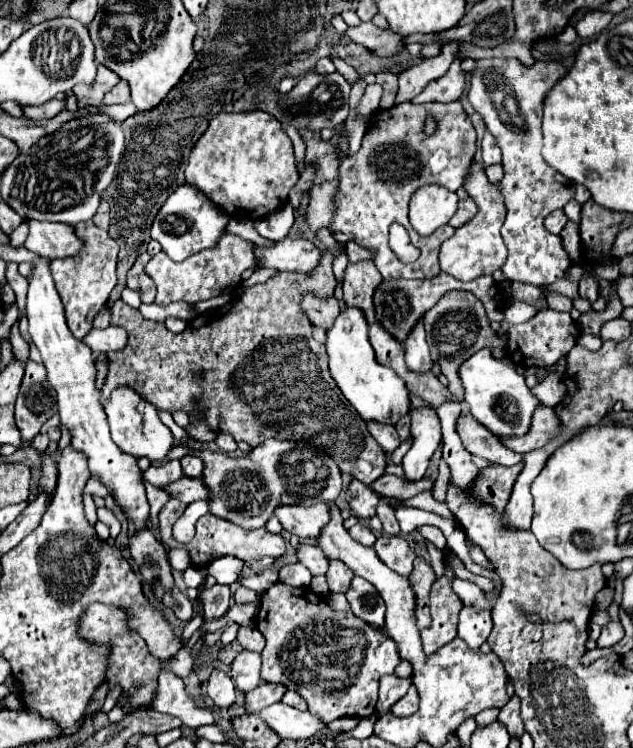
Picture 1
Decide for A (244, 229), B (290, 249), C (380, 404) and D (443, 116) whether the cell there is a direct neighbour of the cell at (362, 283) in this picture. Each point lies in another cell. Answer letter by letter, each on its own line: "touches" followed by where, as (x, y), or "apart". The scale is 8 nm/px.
A: apart
B: apart
C: touches (361, 312)
D: touches (377, 269)

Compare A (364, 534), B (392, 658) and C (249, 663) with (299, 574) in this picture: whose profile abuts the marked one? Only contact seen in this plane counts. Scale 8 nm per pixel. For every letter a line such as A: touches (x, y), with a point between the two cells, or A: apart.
A: apart
B: touches (293, 585)
C: apart

